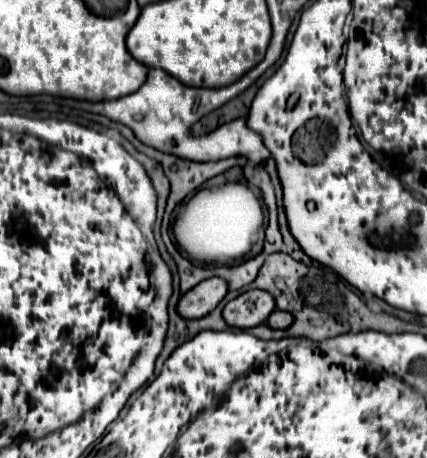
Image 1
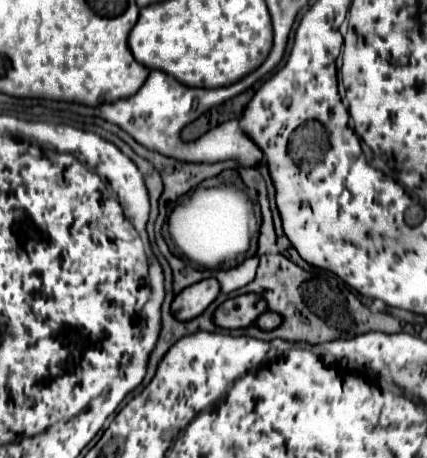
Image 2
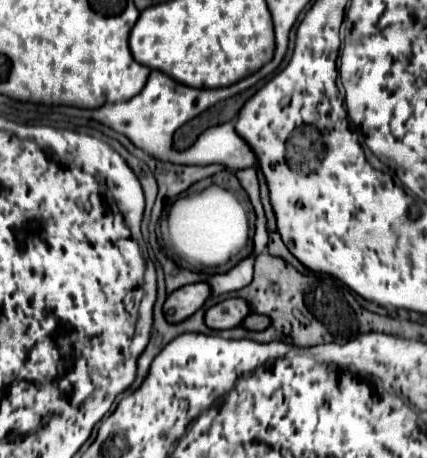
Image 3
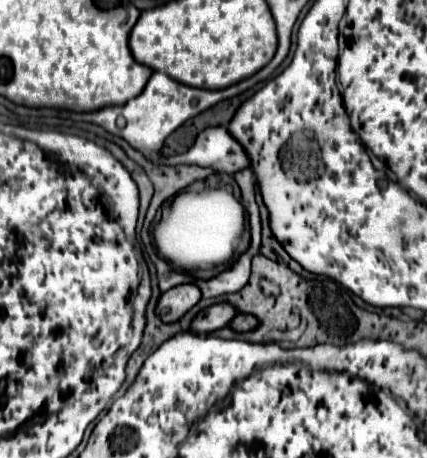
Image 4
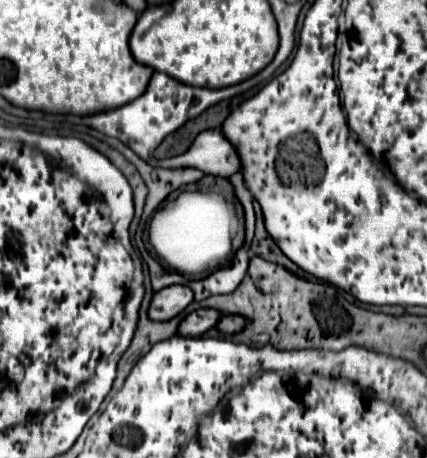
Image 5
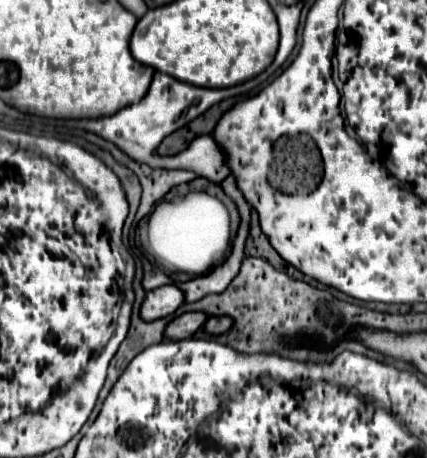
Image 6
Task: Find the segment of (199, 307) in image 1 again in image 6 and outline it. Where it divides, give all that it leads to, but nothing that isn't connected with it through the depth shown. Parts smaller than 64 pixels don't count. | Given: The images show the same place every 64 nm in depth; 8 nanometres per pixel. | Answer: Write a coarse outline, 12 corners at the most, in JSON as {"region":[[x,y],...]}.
{"region":[[160,286],[146,292],[142,320],[156,320],[176,312],[182,290]]}

